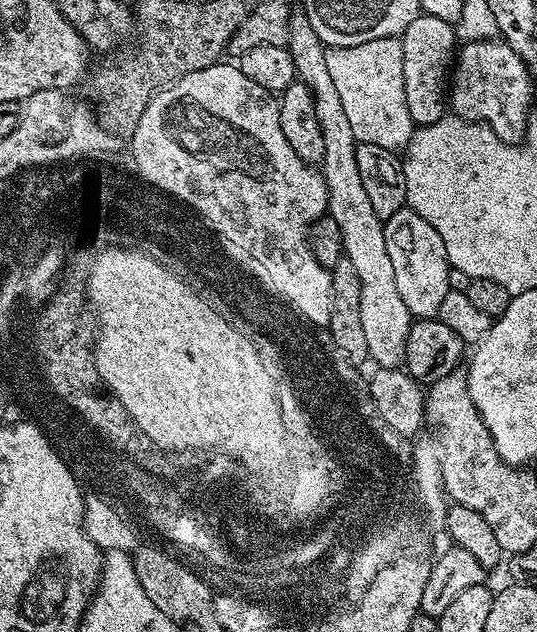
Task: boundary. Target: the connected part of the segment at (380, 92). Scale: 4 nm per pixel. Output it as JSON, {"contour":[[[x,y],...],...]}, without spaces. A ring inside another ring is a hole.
{"contour":[[[397,36],[377,38],[361,46],[328,51],[325,66],[329,66],[329,78],[333,78],[337,86],[337,95],[341,98],[341,106],[345,106],[345,115],[353,126],[356,141],[381,146],[393,153],[406,149],[417,125],[405,102],[402,39]]]}

